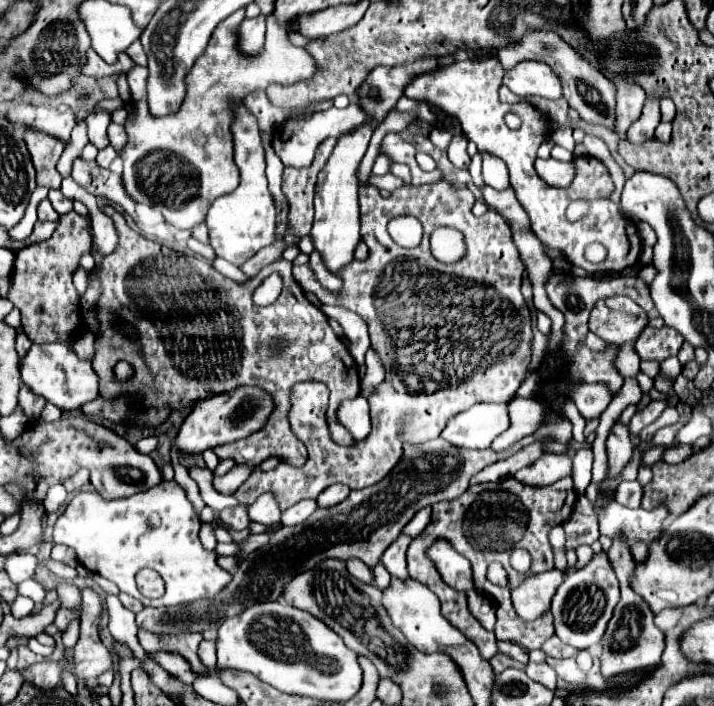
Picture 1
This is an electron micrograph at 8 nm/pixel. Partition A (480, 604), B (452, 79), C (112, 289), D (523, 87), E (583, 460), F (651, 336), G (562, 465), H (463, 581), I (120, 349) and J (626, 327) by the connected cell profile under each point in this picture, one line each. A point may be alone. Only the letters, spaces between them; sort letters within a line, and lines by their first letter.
A
B
C I
D
E
F
G
H
J

